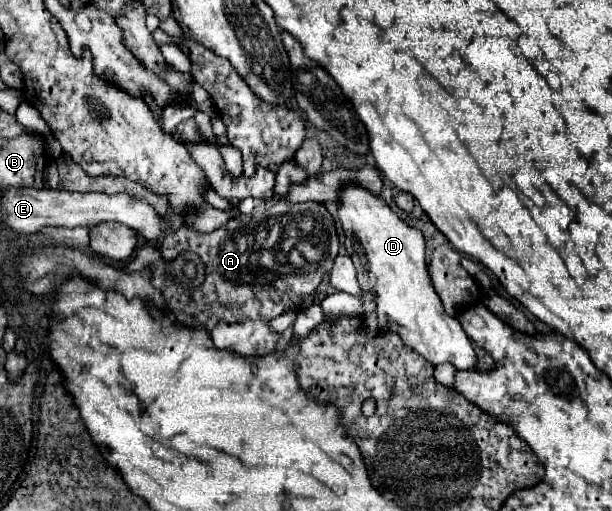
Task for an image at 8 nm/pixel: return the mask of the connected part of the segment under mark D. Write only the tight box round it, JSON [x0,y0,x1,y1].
[339,184,477,370]

